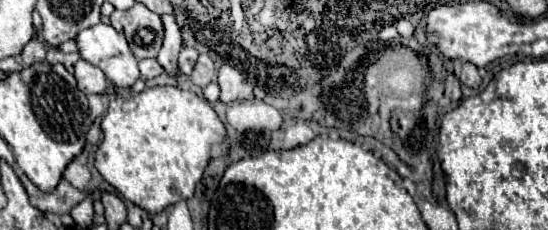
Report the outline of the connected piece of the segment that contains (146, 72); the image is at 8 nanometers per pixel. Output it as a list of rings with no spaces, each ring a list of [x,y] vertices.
[[[143,59],[139,63],[139,71],[141,71],[141,75],[145,79],[153,79],[153,77],[157,77],[157,75],[163,73],[163,67],[155,59]]]

